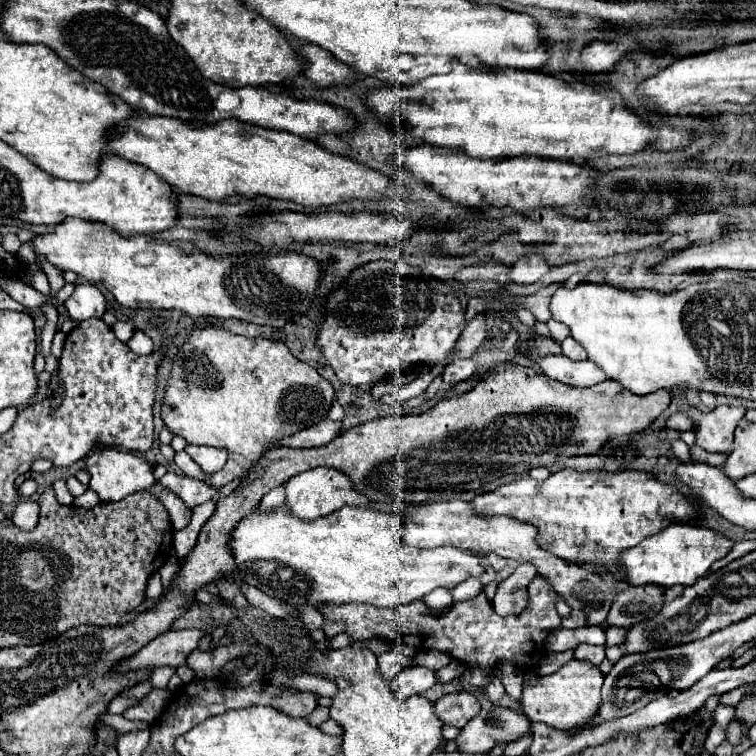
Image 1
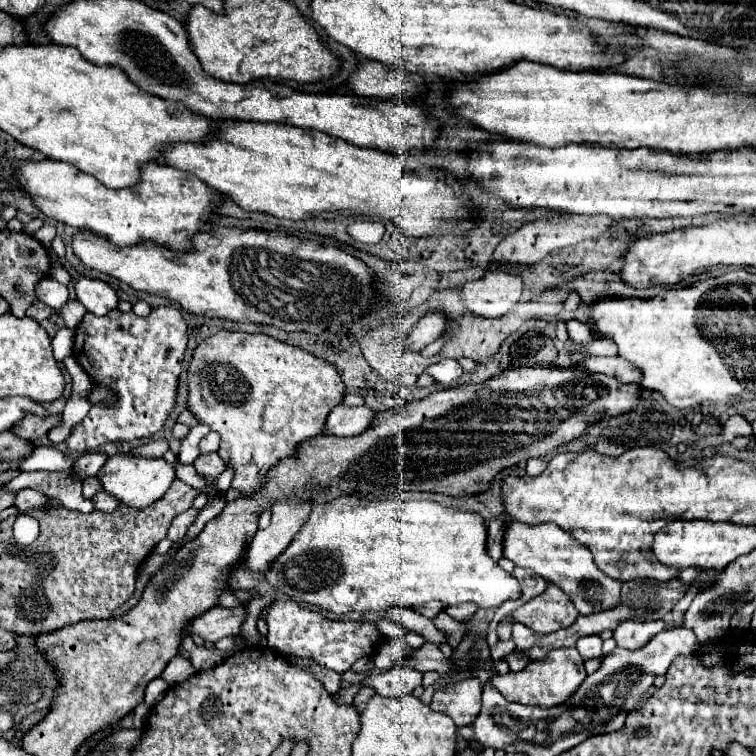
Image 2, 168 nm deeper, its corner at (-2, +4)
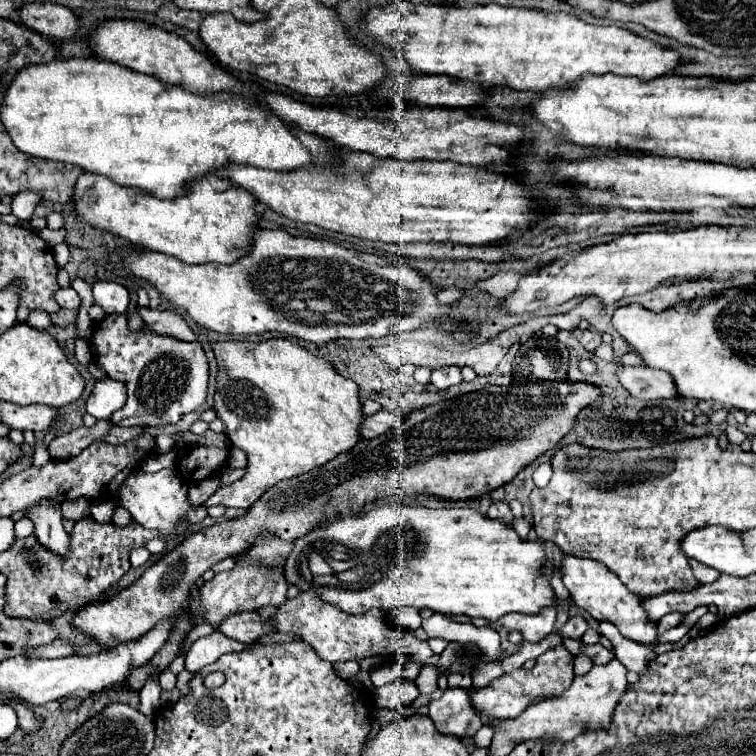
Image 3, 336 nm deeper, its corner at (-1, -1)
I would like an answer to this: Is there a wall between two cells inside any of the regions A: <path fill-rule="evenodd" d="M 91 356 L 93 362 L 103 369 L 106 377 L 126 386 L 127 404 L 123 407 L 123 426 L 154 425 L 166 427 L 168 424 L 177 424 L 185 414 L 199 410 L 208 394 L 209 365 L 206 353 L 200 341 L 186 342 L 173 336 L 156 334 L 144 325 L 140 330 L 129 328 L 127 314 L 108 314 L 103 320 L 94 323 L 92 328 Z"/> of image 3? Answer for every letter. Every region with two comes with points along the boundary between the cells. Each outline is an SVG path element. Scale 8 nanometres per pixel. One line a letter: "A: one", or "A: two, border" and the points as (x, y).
A: one

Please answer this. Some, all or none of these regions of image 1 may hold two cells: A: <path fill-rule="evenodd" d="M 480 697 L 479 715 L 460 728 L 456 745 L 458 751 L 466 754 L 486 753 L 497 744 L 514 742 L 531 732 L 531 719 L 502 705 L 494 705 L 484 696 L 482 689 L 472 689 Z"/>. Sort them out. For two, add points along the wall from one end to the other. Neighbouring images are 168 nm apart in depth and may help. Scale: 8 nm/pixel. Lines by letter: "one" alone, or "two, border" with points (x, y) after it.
A: one

